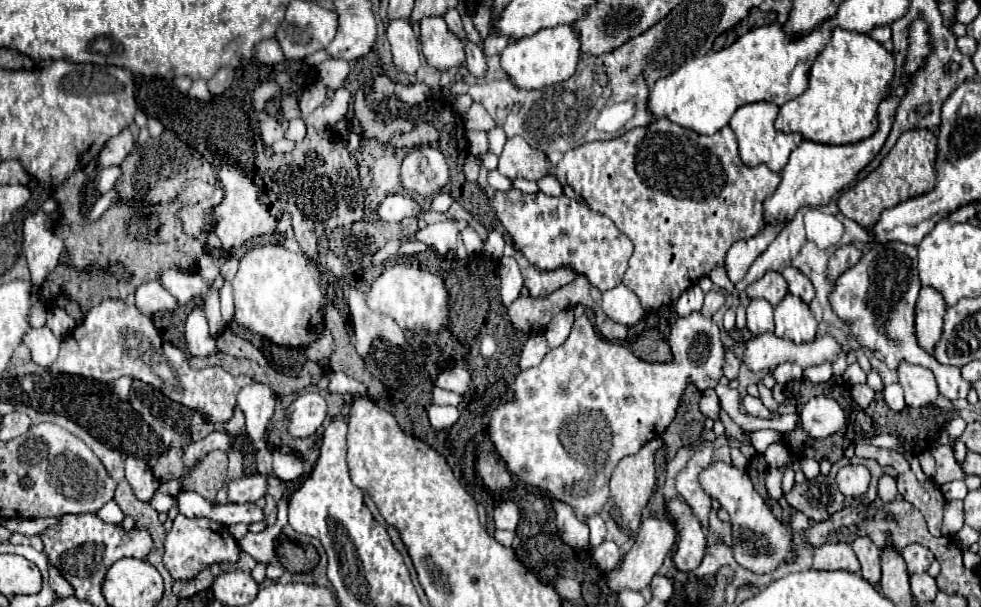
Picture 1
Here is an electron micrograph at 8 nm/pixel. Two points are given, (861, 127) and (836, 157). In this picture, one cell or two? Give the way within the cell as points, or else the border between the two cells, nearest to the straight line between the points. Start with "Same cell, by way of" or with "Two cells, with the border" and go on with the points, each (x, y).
Two cells, with the border (802, 139), (815, 141), (821, 146), (828, 147), (859, 143), (864, 139), (868, 139), (878, 130), (878, 109), (880, 103), (891, 95), (895, 85)

